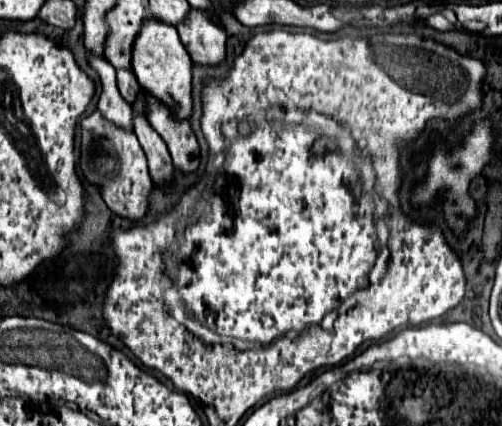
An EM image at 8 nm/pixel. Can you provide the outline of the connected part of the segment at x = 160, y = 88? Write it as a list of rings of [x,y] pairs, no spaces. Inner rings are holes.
[[[143,20],[143,26],[133,42],[131,68],[141,84],[141,88],[151,88],[159,100],[171,104],[179,116],[191,116],[191,56],[181,44],[175,26],[159,20]]]

